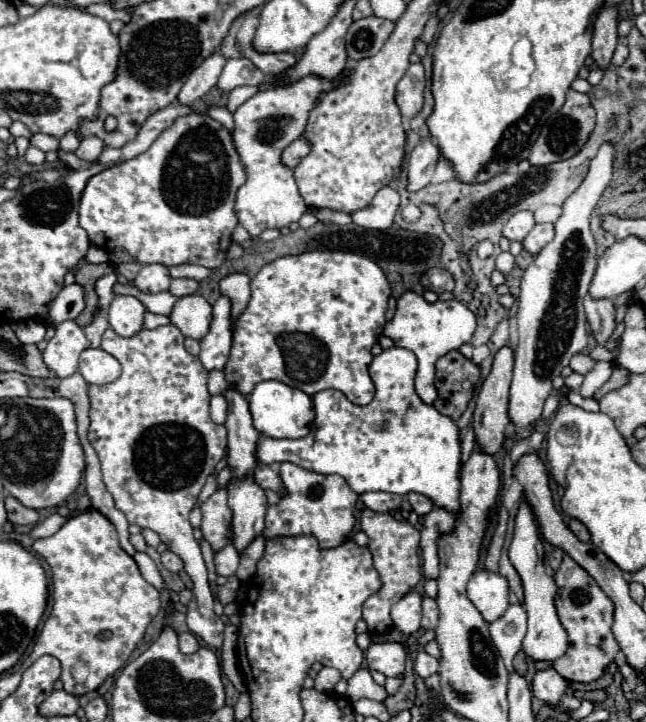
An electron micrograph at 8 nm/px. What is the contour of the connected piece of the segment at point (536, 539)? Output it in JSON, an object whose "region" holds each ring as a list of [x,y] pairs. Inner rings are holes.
{"region":[[[526,499],[520,501],[518,513],[516,513],[516,523],[514,523],[514,539],[510,543],[510,561],[516,567],[518,575],[522,577],[522,585],[524,585],[524,609],[528,613],[528,635],[522,641],[522,651],[526,653],[526,657],[530,657],[534,663],[536,661],[556,661],[558,657],[564,655],[564,651],[568,649],[568,635],[556,615],[556,605],[554,605],[554,597],[556,597],[556,583],[554,579],[546,573],[546,565],[544,565],[544,543],[538,531],[538,523],[536,517],[532,513],[532,507],[528,505]]]}

